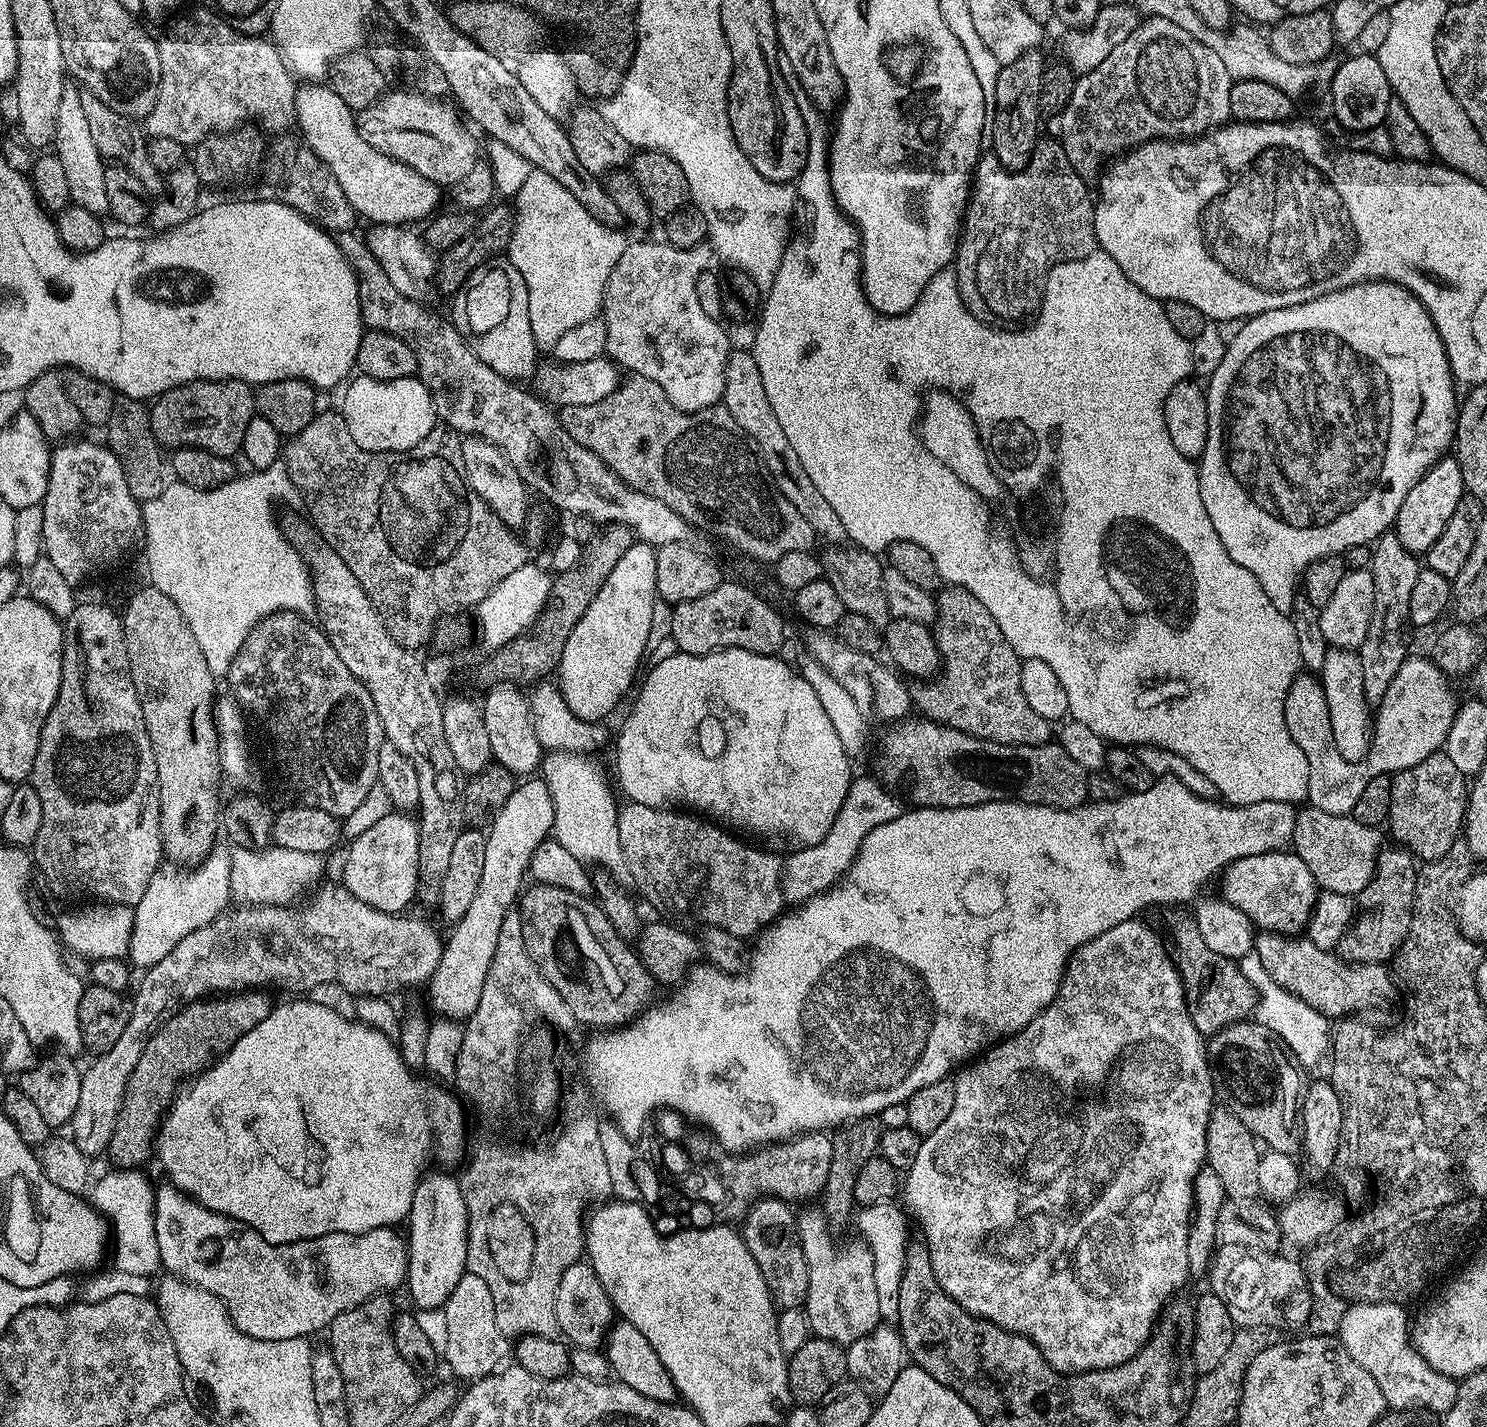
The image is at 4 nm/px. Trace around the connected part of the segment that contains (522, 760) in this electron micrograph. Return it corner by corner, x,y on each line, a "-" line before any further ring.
511,683
489,687
482,699
486,734
490,737
490,750
495,763
510,770
517,778
528,778
541,767
542,749
538,734
532,725
532,706
527,695

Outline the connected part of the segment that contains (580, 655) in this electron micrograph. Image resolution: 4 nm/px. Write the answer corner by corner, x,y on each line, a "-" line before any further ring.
634,542
622,554
618,566
610,570
610,578
598,590
594,602
590,602
586,614
570,630
566,650
562,650
558,687
566,698
566,706
578,718
603,721
619,706
640,668
640,660
642,664
649,651
656,604
656,548

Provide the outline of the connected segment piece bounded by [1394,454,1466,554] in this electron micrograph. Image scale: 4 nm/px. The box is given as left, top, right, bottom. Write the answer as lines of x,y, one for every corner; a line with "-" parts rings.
1452,454
1445,455
1426,475
1418,478
1418,482
1414,482
1414,490
1406,494
1406,502
1402,502
1398,510
1394,531
1402,546
1406,546
1406,550
1411,552
1426,554
1430,546
1438,542
1438,534
1442,534
1446,522
1450,522
1450,514
1454,514
1458,502
1464,495
1466,493
1462,482
1462,470
1456,457

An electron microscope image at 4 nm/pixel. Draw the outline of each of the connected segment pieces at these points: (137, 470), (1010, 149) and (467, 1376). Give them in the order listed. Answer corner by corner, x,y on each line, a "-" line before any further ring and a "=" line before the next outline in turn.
117,395
106,431
108,431
107,447
111,448
112,453
118,458
122,466
122,474
126,474
126,486
130,494
134,494
134,498
141,502
158,498
158,494
162,494
166,483
166,477
164,477
166,456
163,456
165,453
152,429
149,409
141,401
129,396
=
1040,50
1027,52
1022,54
1022,58
1003,65
994,86
994,111
990,116
990,152
1009,172
1017,172
1026,167
1036,148
1036,131
1039,130
1042,119
1040,91
1046,67
1046,59
1044,60
1042,53
=
465,1271
464,1277
458,1282
458,1286
454,1286
450,1298
444,1303
443,1312
446,1316
446,1348
442,1353
442,1360
443,1363
444,1360
448,1363
448,1368
454,1375
461,1376
464,1382
480,1380
483,1376
492,1375
509,1359
510,1340
502,1334
502,1330
498,1330
498,1322
494,1322
494,1300
490,1298
490,1290
487,1289
486,1282
482,1282
482,1278

